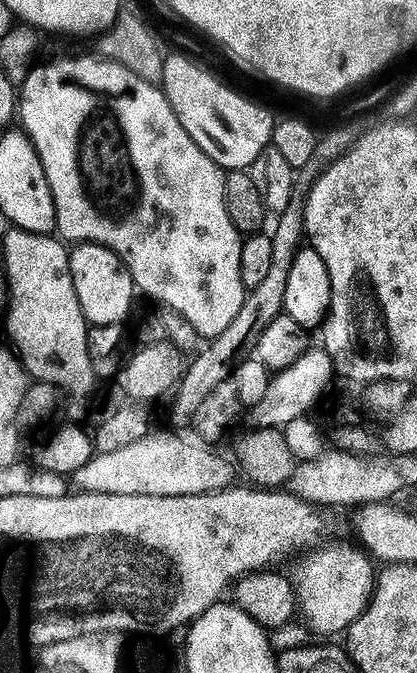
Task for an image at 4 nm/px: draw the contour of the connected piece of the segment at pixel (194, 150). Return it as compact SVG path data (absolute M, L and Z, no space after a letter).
M60 56L41 72L29 72L19 85L19 116L48 179L56 211L55 231L65 241L101 244L111 250L139 291L177 312L198 335L213 338L222 334L246 293L238 270L242 236L226 214L225 173L186 134L163 91L133 76L114 58Z

